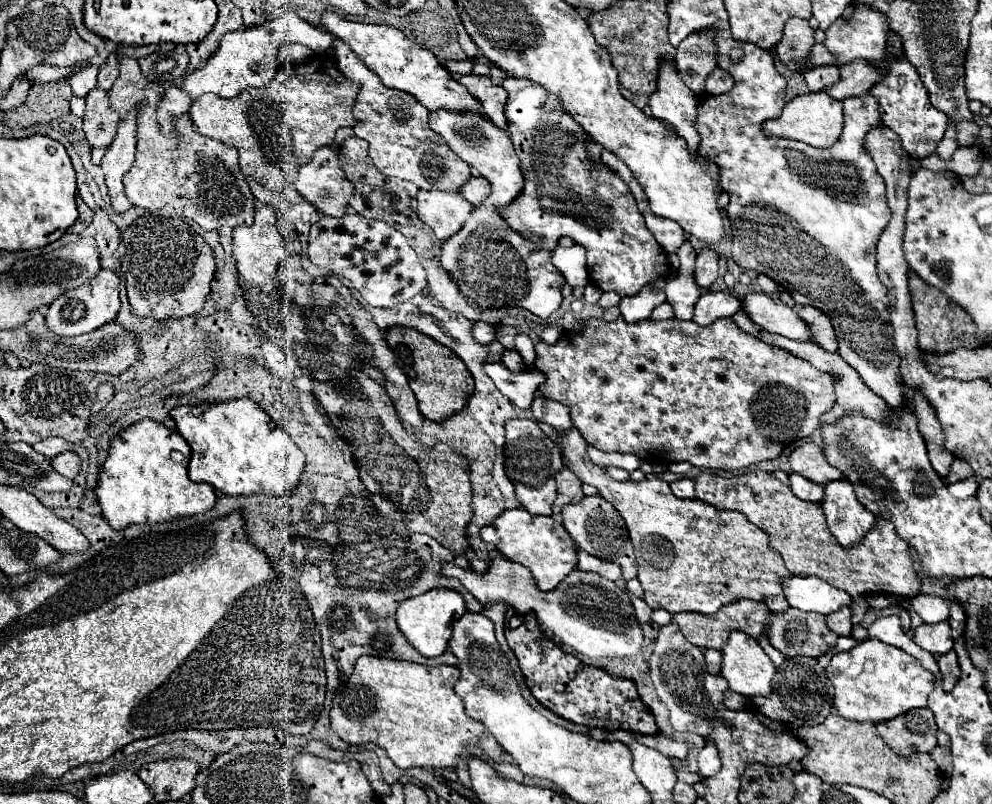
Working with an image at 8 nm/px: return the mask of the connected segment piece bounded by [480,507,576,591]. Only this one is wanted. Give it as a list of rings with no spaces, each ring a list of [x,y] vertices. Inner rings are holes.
[[[520,507],[502,511],[494,523],[480,529],[480,535],[484,541],[494,543],[506,559],[528,567],[540,591],[552,591],[576,567],[576,545],[572,537],[560,523],[554,523],[550,517],[532,517]]]

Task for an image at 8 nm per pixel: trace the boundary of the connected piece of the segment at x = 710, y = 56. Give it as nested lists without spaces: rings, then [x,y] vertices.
[[[696,31],[676,47],[676,69],[680,79],[696,95],[704,93],[706,77],[718,67],[718,53],[714,51],[714,31]]]

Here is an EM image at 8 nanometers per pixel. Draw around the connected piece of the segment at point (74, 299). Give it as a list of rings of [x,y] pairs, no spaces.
[[[102,269],[92,281],[80,285],[78,289],[72,289],[72,291],[66,291],[64,295],[60,295],[46,311],[46,325],[56,335],[74,337],[74,335],[94,331],[108,321],[114,321],[114,317],[118,315],[118,309],[120,309],[118,285],[120,285],[118,275],[114,271]]]

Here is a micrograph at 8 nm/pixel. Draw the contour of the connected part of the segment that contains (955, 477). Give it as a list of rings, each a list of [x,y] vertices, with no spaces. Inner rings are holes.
[[[956,459],[954,461],[954,465],[950,467],[950,473],[952,475],[946,475],[946,483],[956,483],[956,481],[960,481],[960,479],[966,479],[966,477],[970,477],[970,473],[974,473],[972,471],[972,467],[966,463],[966,461],[962,461],[962,459]]]

